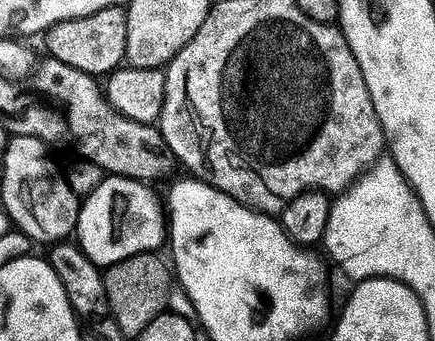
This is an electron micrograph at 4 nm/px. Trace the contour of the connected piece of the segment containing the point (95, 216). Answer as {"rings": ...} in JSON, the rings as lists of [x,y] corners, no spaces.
{"rings":[[[110,175],[103,178],[100,189],[96,189],[96,193],[87,195],[81,200],[76,239],[92,262],[99,265],[113,265],[137,255],[149,255],[157,252],[161,243],[163,246],[168,235],[168,223],[164,218],[163,204],[162,207],[158,204],[157,197],[149,189],[151,188],[145,182],[126,179],[124,176]]]}

